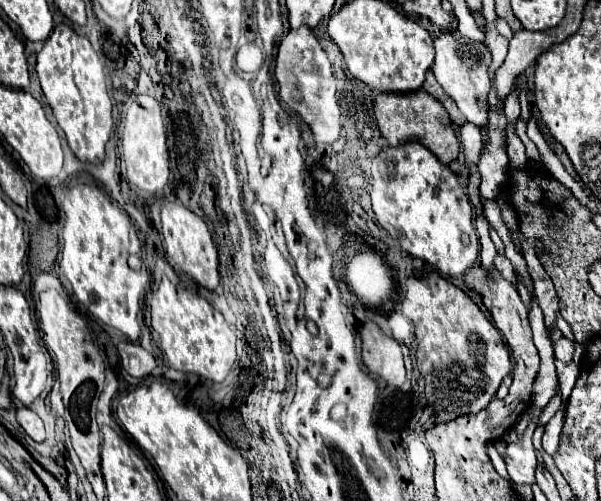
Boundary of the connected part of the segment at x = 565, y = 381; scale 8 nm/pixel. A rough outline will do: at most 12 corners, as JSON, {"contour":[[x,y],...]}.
{"contour":[[555,358],[559,372],[561,394],[567,402],[575,380],[579,366],[575,362],[561,364]]}

